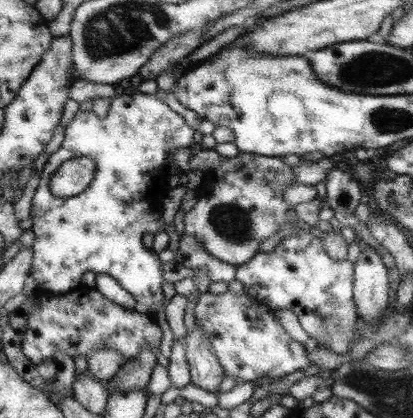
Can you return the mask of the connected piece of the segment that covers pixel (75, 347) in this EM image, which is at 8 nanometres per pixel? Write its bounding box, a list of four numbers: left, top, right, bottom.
[22,284,162,365]

